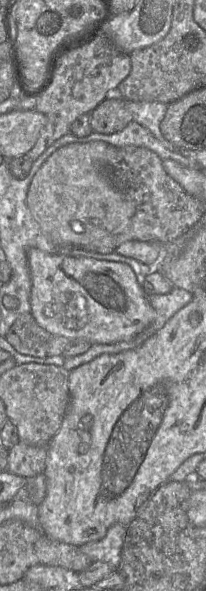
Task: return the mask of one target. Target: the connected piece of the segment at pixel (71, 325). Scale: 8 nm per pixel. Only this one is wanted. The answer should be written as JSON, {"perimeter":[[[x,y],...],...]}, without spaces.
{"perimeter":[[[30,248],[27,258],[32,281],[30,314],[49,333],[71,340],[87,340],[91,344],[113,344],[132,339],[154,321],[155,311],[149,297],[125,263],[51,254],[37,248]]]}

